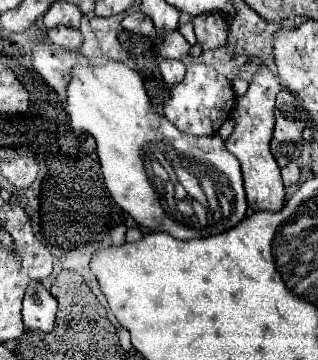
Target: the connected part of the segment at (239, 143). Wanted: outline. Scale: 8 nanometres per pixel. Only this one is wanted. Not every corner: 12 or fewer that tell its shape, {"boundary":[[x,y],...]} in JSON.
{"boundary":[[267,66],[237,98],[225,140],[249,208],[279,212],[285,188],[269,150],[281,82]]}

